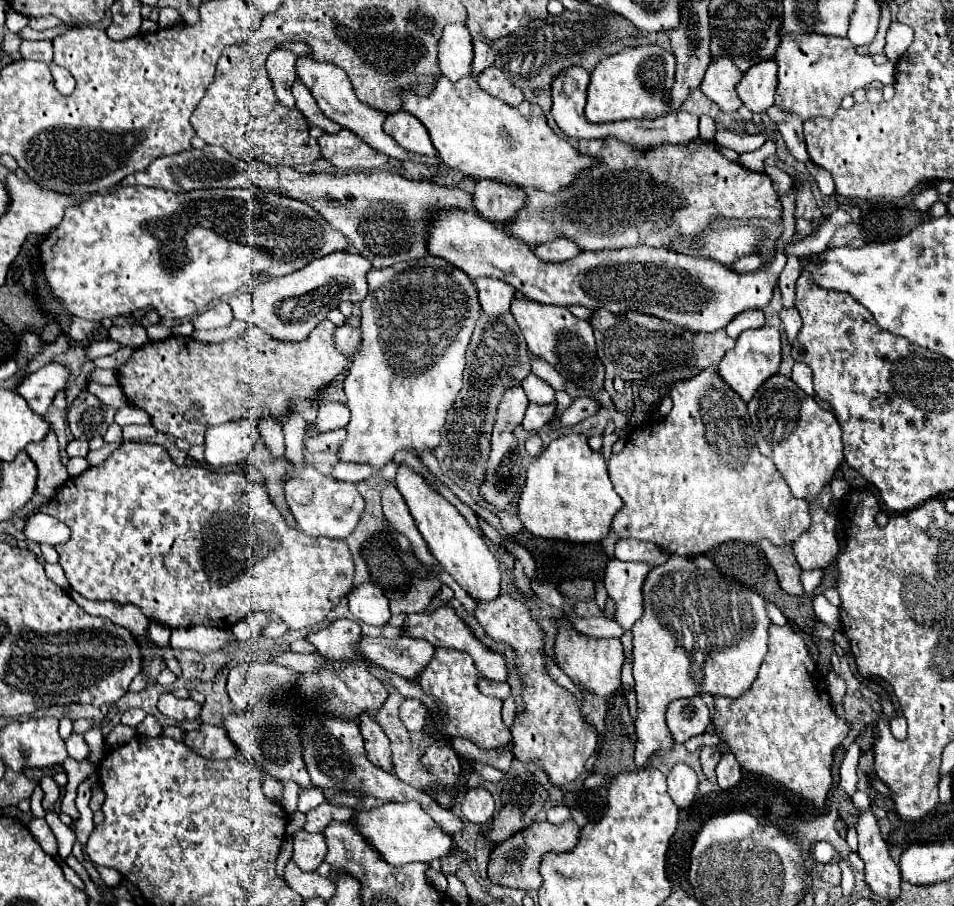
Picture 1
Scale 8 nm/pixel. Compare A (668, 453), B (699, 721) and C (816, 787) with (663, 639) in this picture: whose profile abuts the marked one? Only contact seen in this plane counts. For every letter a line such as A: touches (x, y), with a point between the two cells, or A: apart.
A: touches (682, 556)
B: touches (666, 710)
C: touches (757, 673)

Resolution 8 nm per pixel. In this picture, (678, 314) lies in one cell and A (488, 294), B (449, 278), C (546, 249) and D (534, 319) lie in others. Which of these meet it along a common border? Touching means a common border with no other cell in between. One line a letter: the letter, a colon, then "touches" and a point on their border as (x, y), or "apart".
A: touches (498, 279)
B: touches (452, 265)
C: touches (553, 262)
D: touches (545, 303)

